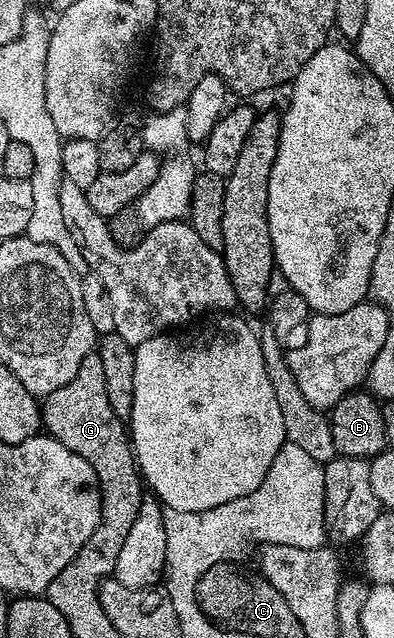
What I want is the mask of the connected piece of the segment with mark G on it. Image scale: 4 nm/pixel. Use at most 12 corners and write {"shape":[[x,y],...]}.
{"shape":[[99,353],[46,395],[47,437],[100,485],[86,590],[115,575],[146,486]]}

